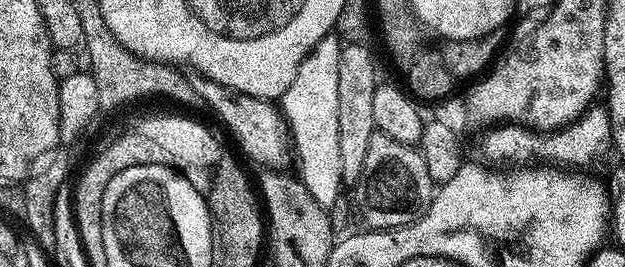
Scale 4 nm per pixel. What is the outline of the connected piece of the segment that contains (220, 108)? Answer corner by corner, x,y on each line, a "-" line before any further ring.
197,74
189,77
192,90
196,90
199,99
206,102
212,111
230,127
236,143
242,147
242,152
250,160
258,164
266,164
267,169
282,170
292,160
292,135
286,117
282,115
277,103
261,100
255,96
249,96
243,92
232,92
223,84
217,84
215,80
207,76

